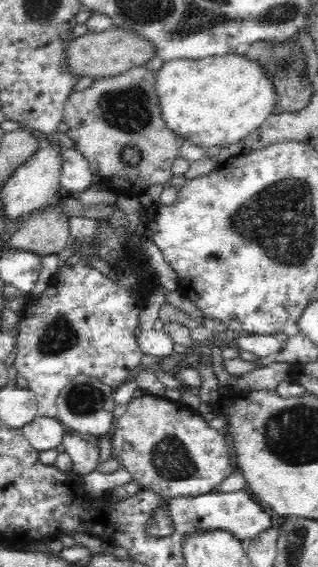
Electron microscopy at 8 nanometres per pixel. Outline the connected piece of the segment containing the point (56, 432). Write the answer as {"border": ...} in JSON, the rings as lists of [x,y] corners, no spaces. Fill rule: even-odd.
{"border":[[[39,415],[22,427],[25,439],[33,446],[35,452],[55,449],[62,442],[66,431],[59,420]]]}

